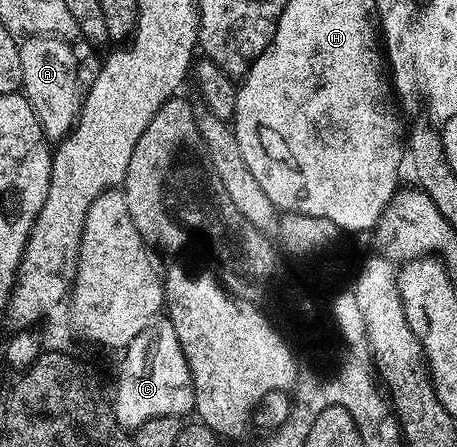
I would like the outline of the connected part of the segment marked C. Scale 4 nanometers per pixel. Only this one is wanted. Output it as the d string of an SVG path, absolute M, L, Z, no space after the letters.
M162 318L145 328L124 349L122 369L118 372L118 396L113 397L114 413L120 422L120 426L127 430L133 430L144 426L148 418L160 418L161 416L185 417L194 407L194 386L190 383L190 367L186 361L184 350L176 338L176 330L170 325L169 319Z

